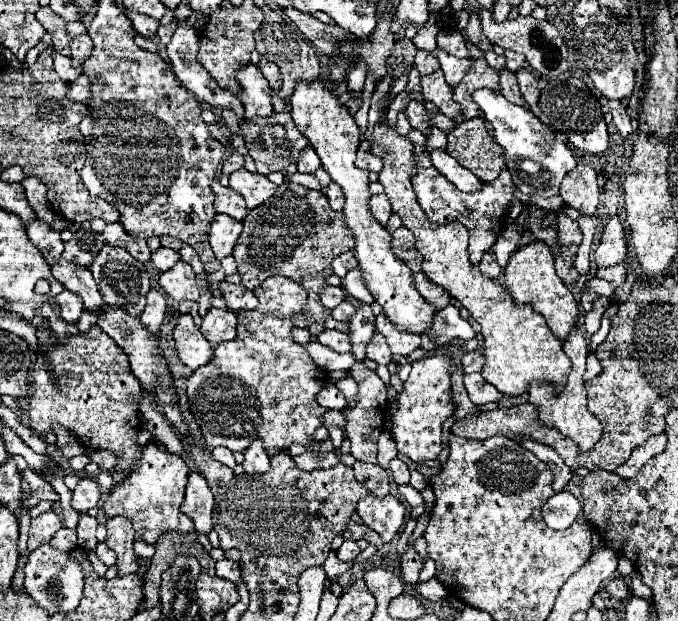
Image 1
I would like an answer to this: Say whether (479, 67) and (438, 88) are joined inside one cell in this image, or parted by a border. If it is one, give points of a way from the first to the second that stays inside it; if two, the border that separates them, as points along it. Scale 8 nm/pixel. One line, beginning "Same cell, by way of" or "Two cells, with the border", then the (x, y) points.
Two cells, with the border (454, 87), (453, 100), (458, 104), (458, 107), (461, 107), (461, 115)

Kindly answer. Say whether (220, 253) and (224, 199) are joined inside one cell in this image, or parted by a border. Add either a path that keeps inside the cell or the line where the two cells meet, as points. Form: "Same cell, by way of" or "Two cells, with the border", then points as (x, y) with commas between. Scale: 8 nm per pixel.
Two cells, with the border (216, 213), (223, 213), (231, 216), (231, 218), (234, 218), (235, 220), (242, 221)

